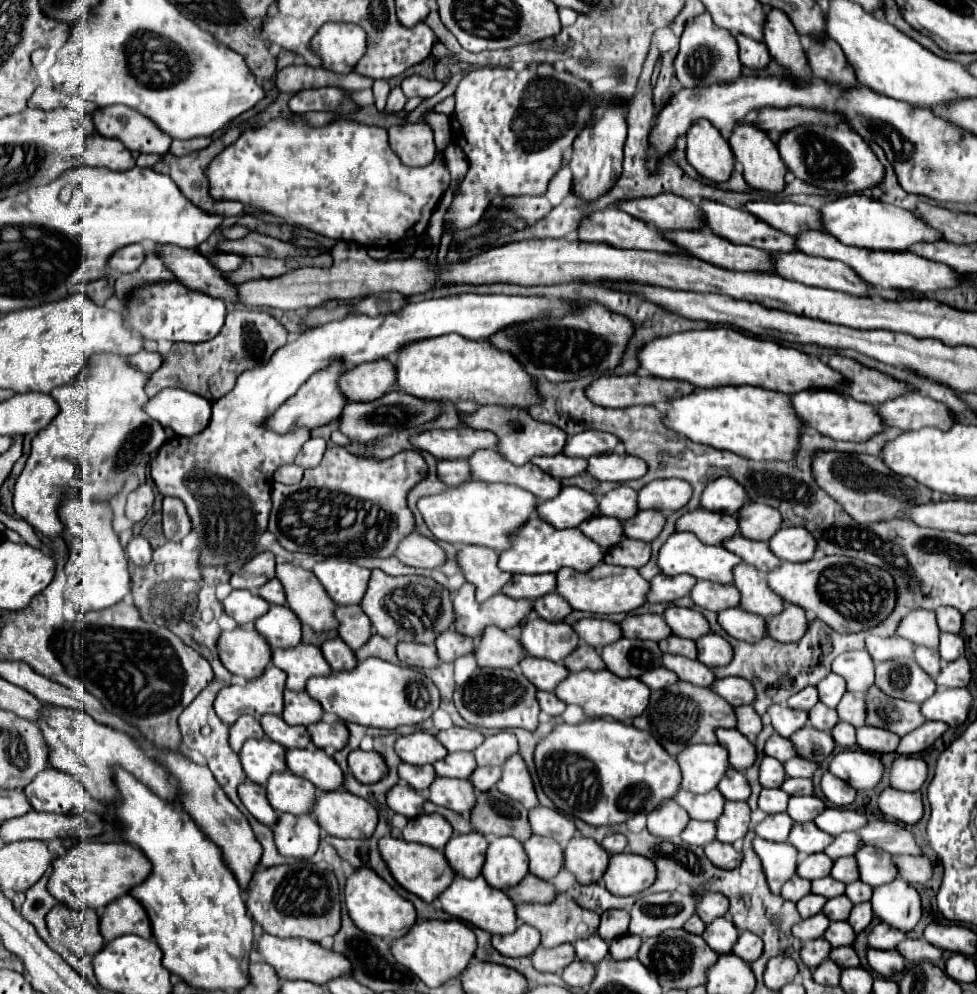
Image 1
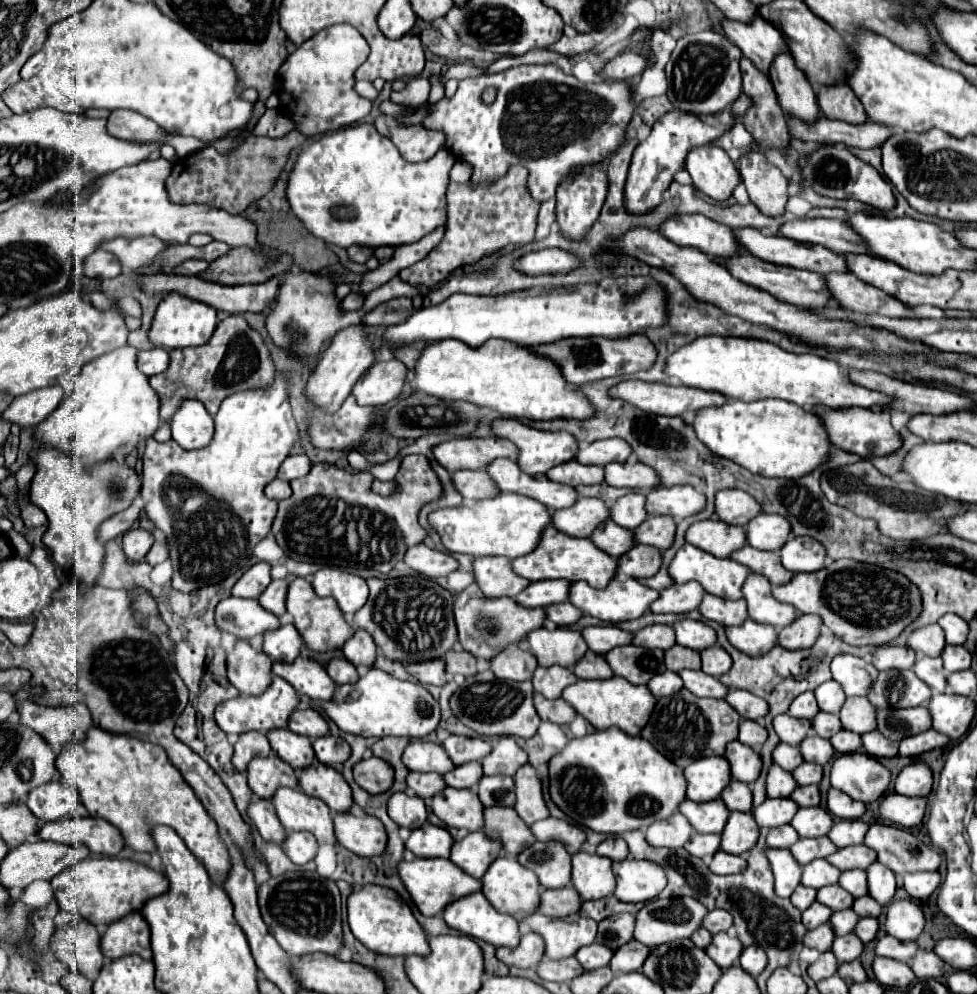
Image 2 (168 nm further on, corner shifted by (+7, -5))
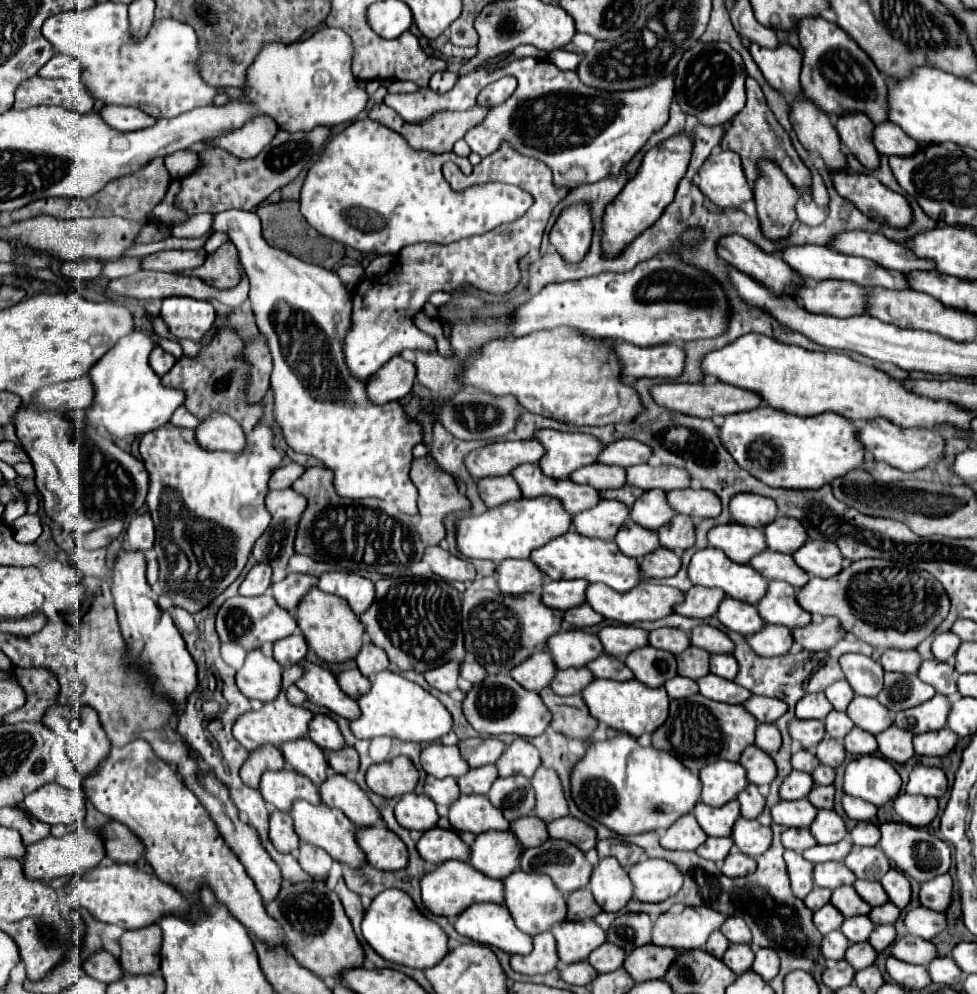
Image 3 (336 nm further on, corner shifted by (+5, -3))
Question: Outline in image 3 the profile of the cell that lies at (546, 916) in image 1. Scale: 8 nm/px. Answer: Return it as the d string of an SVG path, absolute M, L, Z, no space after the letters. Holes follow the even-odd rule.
M593 919L555 923L551 927L551 933L557 941L557 953L561 965L587 959L589 953L605 941L605 931Z

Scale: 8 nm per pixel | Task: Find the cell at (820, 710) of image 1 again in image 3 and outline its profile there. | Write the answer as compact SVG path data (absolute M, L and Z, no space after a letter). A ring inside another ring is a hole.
M831 711L825 717L825 731L829 737L841 741L849 731L853 729L853 721L847 717L847 713L839 713L839 711Z

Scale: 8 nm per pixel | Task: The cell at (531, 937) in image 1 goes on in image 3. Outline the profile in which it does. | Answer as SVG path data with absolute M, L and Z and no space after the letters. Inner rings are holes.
M539 933L533 937L533 951L529 955L511 955L511 969L525 975L547 973L557 967L557 949L551 933Z

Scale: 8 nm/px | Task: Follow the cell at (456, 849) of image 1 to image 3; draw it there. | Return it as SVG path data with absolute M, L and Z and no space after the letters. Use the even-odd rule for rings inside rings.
M511 831L479 833L471 845L469 865L487 877L503 879L519 867L521 853L523 847Z

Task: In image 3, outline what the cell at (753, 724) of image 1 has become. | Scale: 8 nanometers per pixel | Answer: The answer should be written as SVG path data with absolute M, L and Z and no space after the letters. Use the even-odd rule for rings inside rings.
M759 723L755 731L755 745L765 753L775 753L781 747L781 735L775 725Z

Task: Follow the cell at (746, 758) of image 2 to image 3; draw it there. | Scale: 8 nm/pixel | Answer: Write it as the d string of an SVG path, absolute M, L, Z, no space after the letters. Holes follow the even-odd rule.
M755 745L745 747L739 763L747 771L747 781L755 783L755 785L769 785L777 775L773 759L769 755L765 755L765 751L761 751Z

